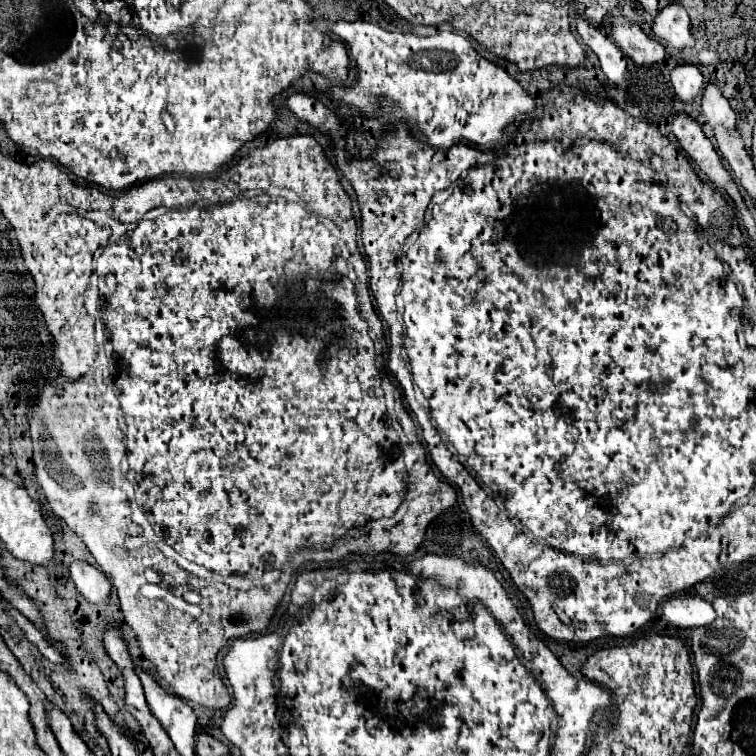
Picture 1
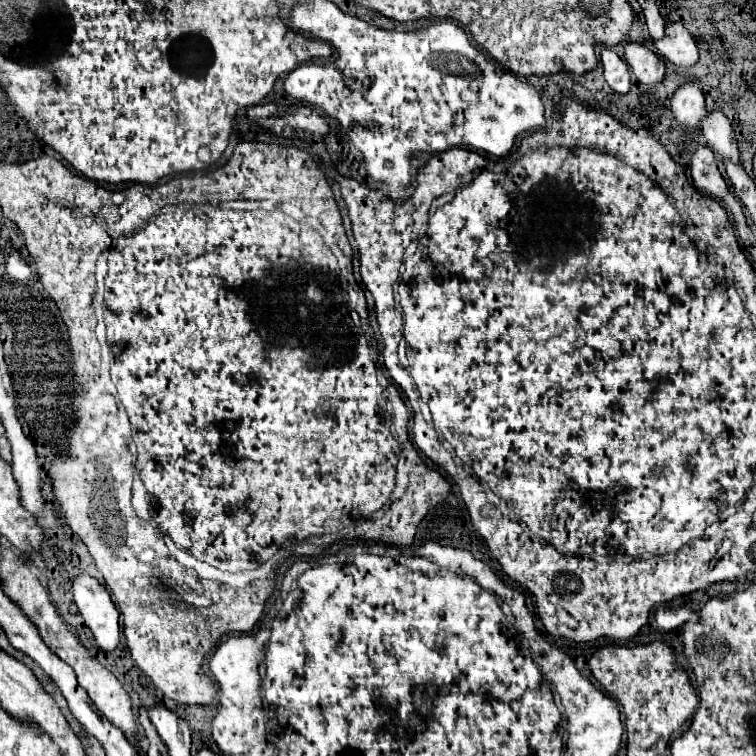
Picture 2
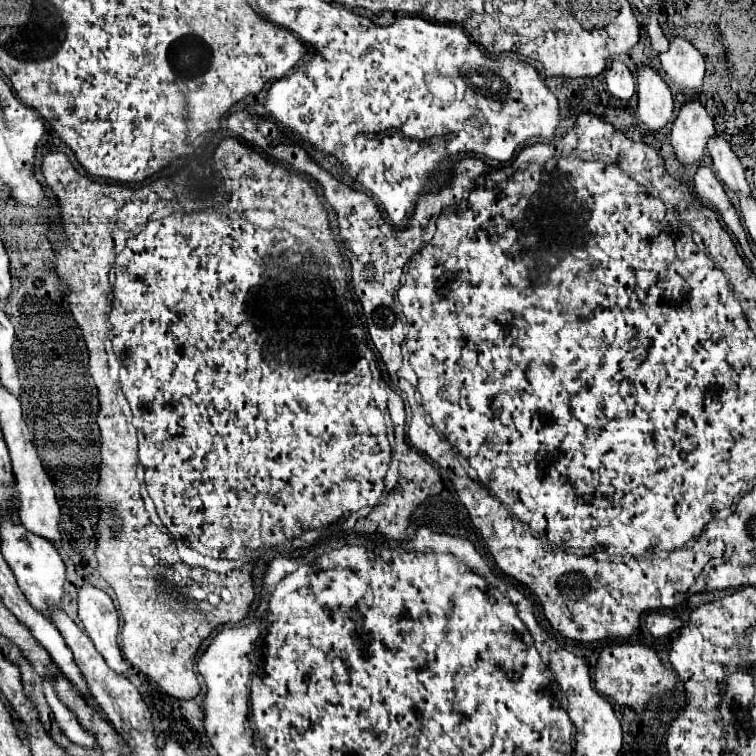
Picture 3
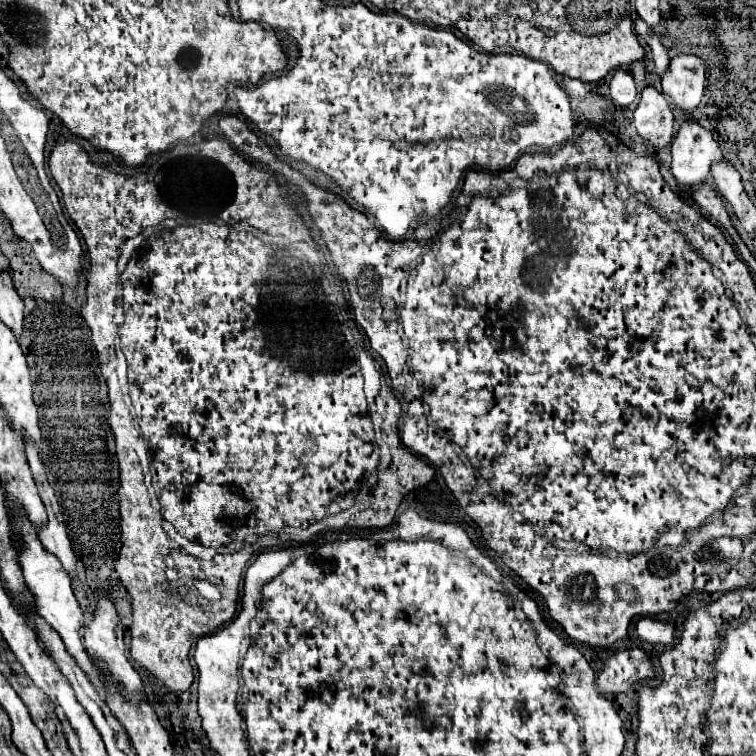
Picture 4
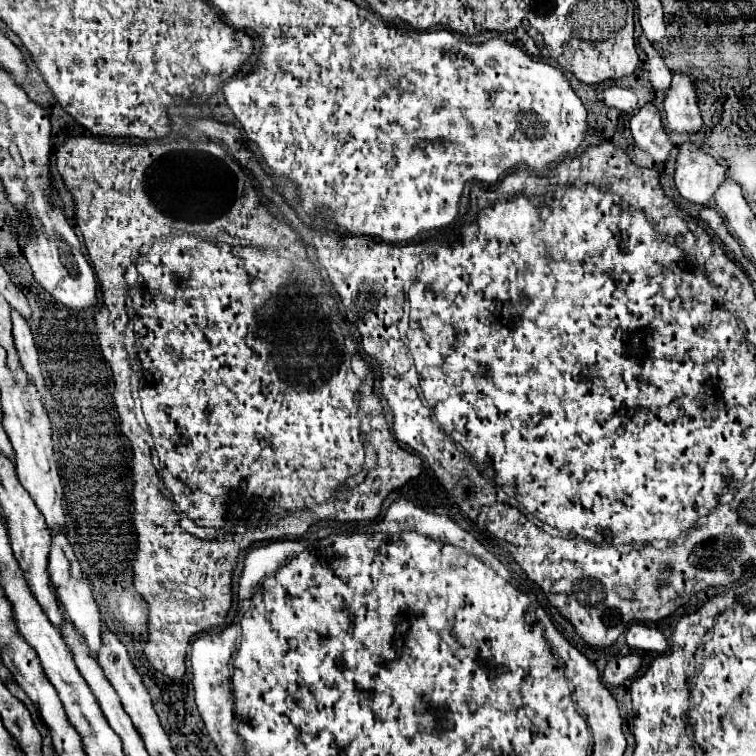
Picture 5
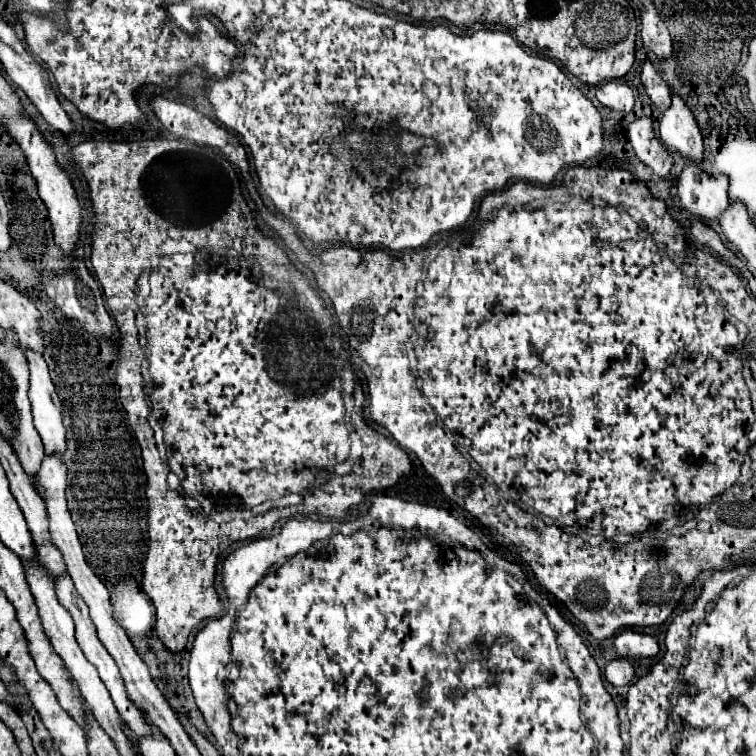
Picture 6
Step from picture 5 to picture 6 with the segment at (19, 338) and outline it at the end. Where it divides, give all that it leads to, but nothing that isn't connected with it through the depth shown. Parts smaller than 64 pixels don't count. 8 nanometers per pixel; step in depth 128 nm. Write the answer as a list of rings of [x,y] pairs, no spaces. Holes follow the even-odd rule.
[[[26,350],[28,368],[30,368],[30,388],[28,398],[32,404],[32,416],[34,426],[38,434],[42,436],[44,450],[48,454],[64,454],[66,450],[66,428],[62,424],[62,412],[60,412],[60,400],[56,396],[54,384],[48,374],[46,360],[42,354]]]

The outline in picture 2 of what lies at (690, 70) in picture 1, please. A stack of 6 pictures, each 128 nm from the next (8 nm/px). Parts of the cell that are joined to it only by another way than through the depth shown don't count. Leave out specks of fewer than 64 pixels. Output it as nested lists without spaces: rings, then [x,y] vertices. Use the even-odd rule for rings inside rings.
[[[686,82],[678,86],[672,94],[672,112],[684,130],[696,128],[706,116],[702,86],[698,82]]]

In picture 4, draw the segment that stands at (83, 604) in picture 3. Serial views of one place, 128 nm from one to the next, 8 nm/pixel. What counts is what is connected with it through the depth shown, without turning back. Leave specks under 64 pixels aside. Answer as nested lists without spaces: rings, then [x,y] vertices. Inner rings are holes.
[[[100,598],[96,602],[96,610],[94,610],[94,618],[86,624],[86,632],[84,632],[84,646],[86,652],[96,658],[96,660],[104,660],[112,672],[112,676],[116,676],[116,680],[120,680],[124,684],[124,690],[128,692],[128,696],[132,696],[132,700],[140,700],[144,698],[142,692],[142,680],[138,676],[138,672],[132,668],[132,664],[126,658],[126,648],[124,648],[124,628],[122,622],[116,614],[114,604],[108,598]]]

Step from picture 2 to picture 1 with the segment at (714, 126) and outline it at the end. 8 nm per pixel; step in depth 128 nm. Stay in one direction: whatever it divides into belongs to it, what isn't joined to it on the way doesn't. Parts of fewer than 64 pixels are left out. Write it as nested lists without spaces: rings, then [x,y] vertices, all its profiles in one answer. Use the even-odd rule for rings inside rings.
[[[712,82],[704,88],[704,94],[702,94],[702,114],[712,128],[716,124],[724,124],[726,128],[736,126],[736,114],[730,108],[730,102],[722,96],[720,88]]]

